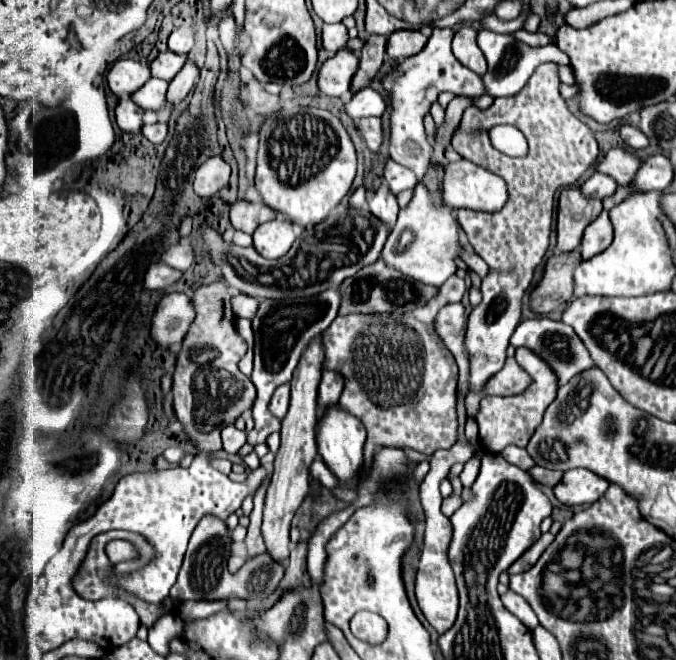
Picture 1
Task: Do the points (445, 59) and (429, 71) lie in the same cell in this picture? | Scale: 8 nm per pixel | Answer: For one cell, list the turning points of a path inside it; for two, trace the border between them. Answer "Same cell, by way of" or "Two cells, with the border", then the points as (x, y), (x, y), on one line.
Same cell, by way of (432, 61)

